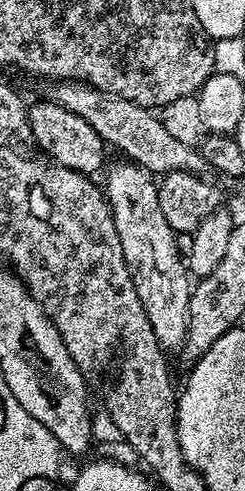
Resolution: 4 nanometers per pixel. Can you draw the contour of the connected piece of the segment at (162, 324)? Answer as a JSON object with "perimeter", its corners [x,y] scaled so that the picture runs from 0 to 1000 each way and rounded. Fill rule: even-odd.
{"perimeter":[[[494,332],[478,336],[420,367],[420,391],[445,426],[469,446],[469,470],[486,470],[486,495],[502,503],[502,527],[527,546],[535,568],[551,576],[551,593],[567,601],[567,617],[584,617],[584,633],[600,633],[600,650],[616,658],[616,674],[633,674],[633,690],[661,713],[735,713],[755,697],[763,658],[771,656],[771,599],[780,595],[780,558],[763,546],[759,525],[722,501],[722,477],[665,446],[665,430],[649,422],[641,395],[645,371],[629,354],[580,344],[571,336]]]}

